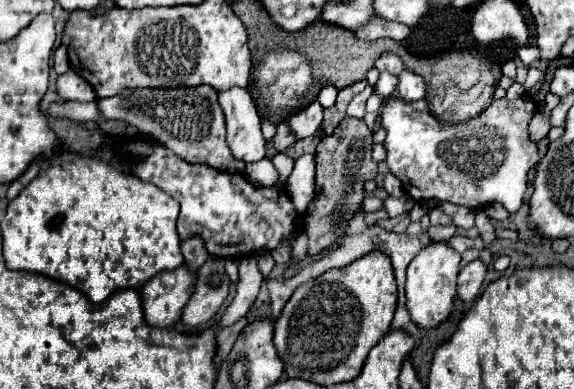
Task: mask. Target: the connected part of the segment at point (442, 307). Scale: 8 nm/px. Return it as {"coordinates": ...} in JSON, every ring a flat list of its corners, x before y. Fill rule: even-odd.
{"coordinates":[[430,240,412,260,406,272,406,304,412,322,422,328,434,328,448,318,456,296,456,278,460,270,460,254,448,242]]}

